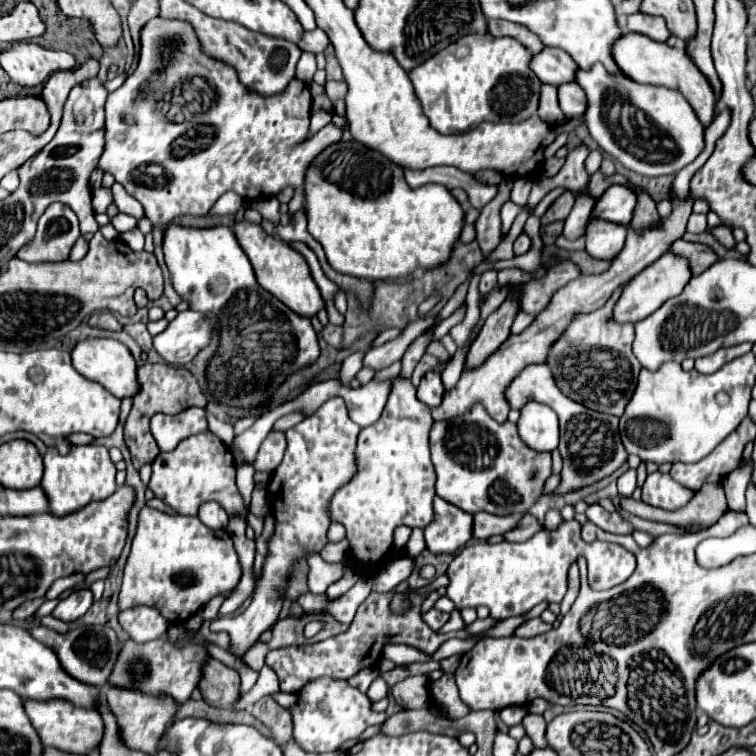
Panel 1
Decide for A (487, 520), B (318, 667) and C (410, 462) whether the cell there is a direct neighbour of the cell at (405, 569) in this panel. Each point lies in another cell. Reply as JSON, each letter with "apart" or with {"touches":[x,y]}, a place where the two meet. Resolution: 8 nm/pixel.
{"A":"apart","B":{"touches":[390,589]},"C":{"touches":[381,568]}}

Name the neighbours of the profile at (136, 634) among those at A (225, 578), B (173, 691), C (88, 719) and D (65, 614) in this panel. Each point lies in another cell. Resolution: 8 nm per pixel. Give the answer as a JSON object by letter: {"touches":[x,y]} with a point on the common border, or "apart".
{"A":{"touches":[149,606]},"B":{"touches":[146,641]},"C":"apart","D":"apart"}

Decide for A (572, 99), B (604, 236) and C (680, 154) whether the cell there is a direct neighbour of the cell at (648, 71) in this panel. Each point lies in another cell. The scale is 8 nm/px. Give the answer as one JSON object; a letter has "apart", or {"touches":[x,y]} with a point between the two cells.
{"A":"apart","B":"apart","C":{"touches":[669,89]}}

